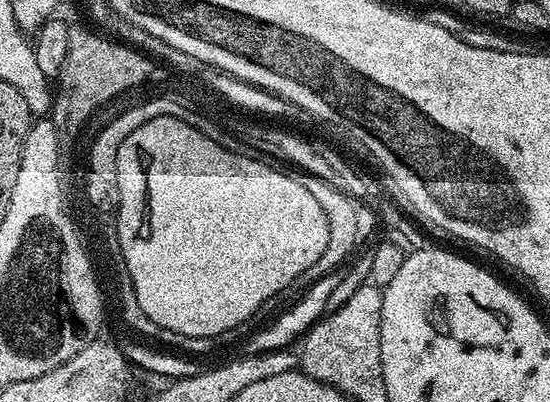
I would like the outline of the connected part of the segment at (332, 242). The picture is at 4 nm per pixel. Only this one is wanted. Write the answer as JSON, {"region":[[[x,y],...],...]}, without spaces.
{"region":[[[297,173],[295,175],[298,184],[302,184],[302,188],[306,188],[306,192],[310,192],[310,196],[314,196],[314,200],[318,200],[318,205],[322,208],[322,212],[326,212],[326,224],[328,225],[328,239],[326,240],[326,250],[320,252],[317,260],[309,269],[296,275],[293,282],[289,282],[286,289],[279,291],[275,298],[264,299],[263,309],[268,310],[269,319],[275,320],[280,317],[282,308],[291,308],[303,298],[311,286],[319,281],[320,278],[329,277],[340,265],[347,260],[348,255],[353,253],[352,240],[355,238],[357,229],[355,228],[355,218],[353,217],[352,207],[348,204],[349,195],[342,190],[337,190],[323,178],[310,173]]]}

